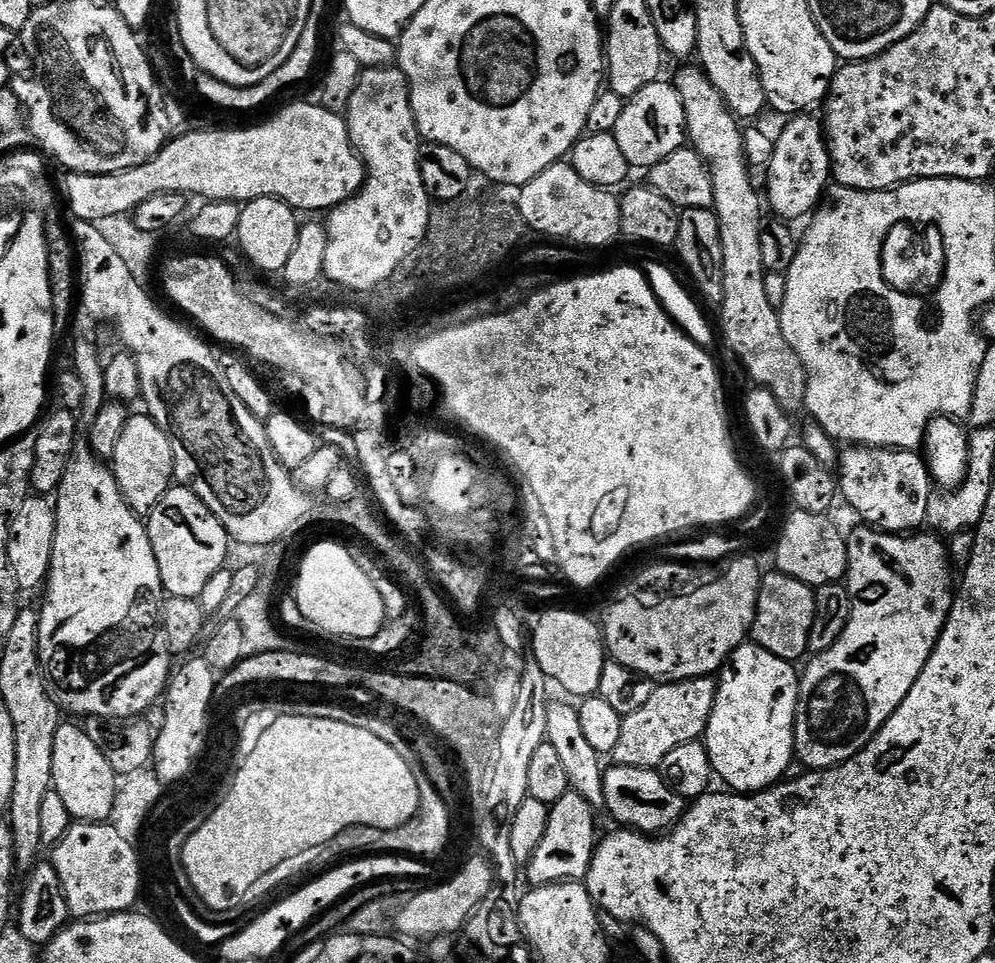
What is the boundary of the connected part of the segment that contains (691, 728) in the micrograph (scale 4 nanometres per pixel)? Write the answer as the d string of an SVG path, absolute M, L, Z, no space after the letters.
M715 675L699 676L689 680L664 682L659 686L653 687L650 698L642 706L642 710L634 710L629 716L624 717L622 734L618 734L618 746L614 746L614 750L610 754L611 759L617 765L625 764L626 767L642 767L656 770L659 769L662 758L666 758L666 754L670 754L670 750L674 750L674 746L682 746L691 740L700 740L704 735L714 706L716 681L717 677Z

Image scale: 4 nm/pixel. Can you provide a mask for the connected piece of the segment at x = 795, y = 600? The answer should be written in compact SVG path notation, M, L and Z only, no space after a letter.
M772 570L760 581L760 591L756 593L756 613L752 618L751 643L770 650L778 658L789 662L803 661L804 652L809 651L810 626L814 626L814 602L816 594L808 584L790 578L785 572Z

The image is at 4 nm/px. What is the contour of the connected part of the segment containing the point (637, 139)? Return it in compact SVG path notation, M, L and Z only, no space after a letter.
M657 82L638 90L638 94L625 103L622 116L618 118L616 142L633 169L653 168L662 158L674 154L674 150L685 147L684 101L671 83L664 83Z

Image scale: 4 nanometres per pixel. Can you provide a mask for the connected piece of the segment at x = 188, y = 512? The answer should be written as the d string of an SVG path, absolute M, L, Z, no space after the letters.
M173 486L160 499L158 506L154 506L146 517L146 527L150 546L154 546L154 558L158 558L158 574L162 574L162 586L169 597L190 598L199 600L206 582L218 574L220 568L225 567L228 556L230 537L222 522L213 512L193 494L187 486Z

